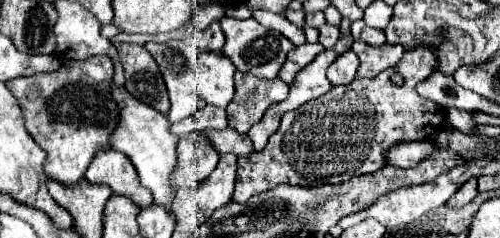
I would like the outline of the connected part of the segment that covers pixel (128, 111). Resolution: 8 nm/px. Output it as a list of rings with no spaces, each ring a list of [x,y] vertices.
[[[111,83],[111,95],[113,101],[119,107],[119,125],[115,127],[113,135],[109,137],[111,147],[125,153],[131,163],[135,165],[141,185],[151,189],[153,193],[153,201],[165,209],[171,209],[171,201],[173,201],[173,189],[169,185],[169,177],[177,165],[177,155],[175,155],[175,147],[179,137],[169,133],[169,121],[167,115],[157,113],[155,109],[143,105],[141,101],[137,101],[127,89],[119,89]]]

